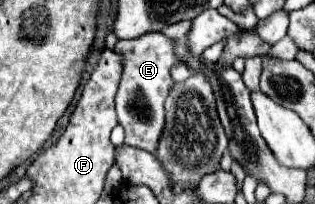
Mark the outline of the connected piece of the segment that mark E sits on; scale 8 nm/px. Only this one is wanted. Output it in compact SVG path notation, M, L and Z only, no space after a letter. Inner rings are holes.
M151 32L133 40L119 40L113 48L123 56L123 76L115 96L117 118L125 130L125 146L133 146L145 152L155 152L157 142L165 126L165 98L173 86L169 68L181 64L175 58L175 42L165 38L161 32Z

